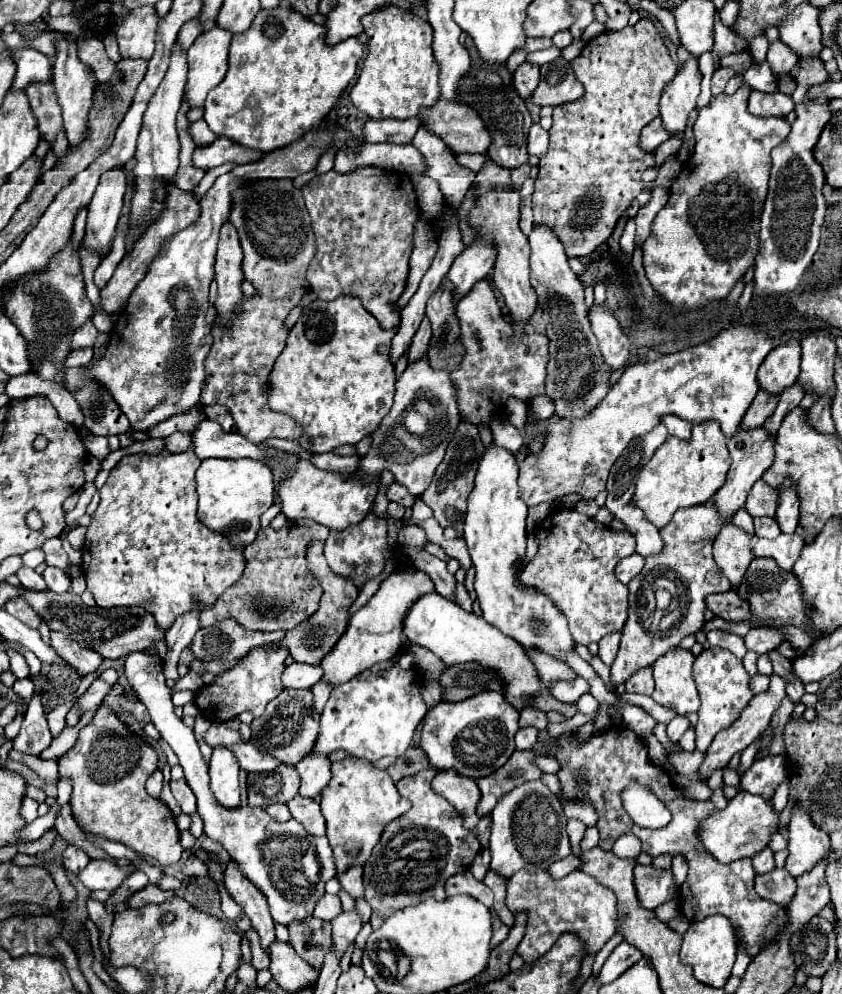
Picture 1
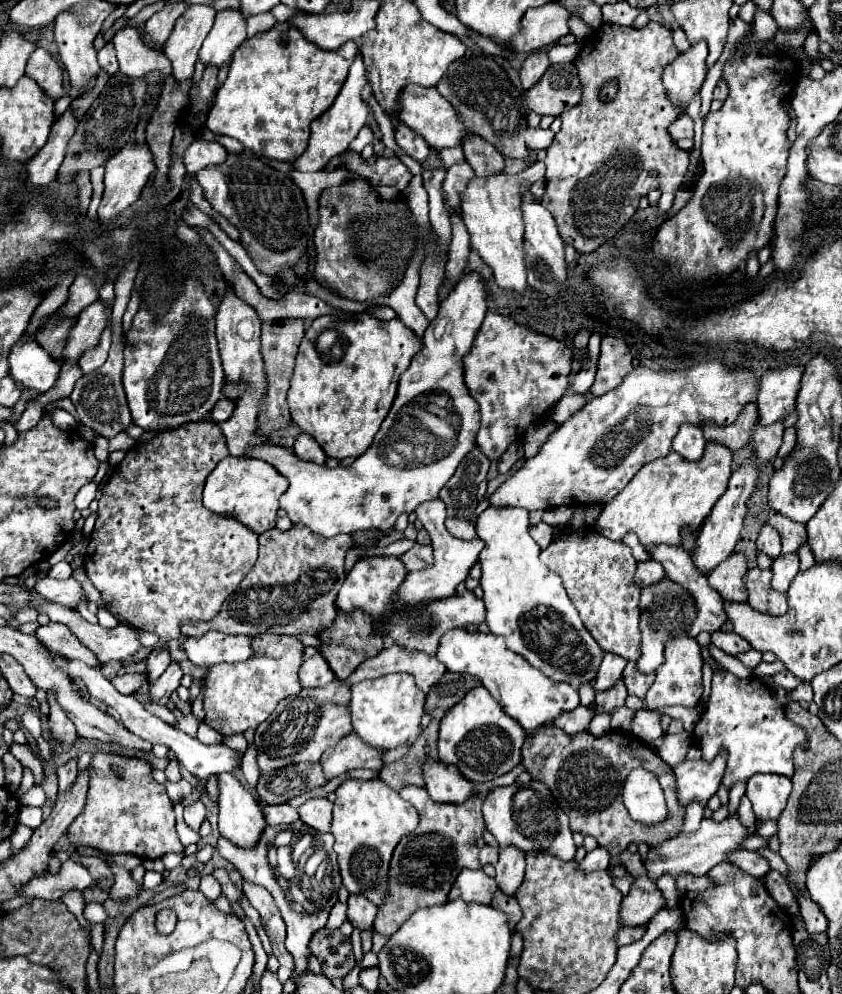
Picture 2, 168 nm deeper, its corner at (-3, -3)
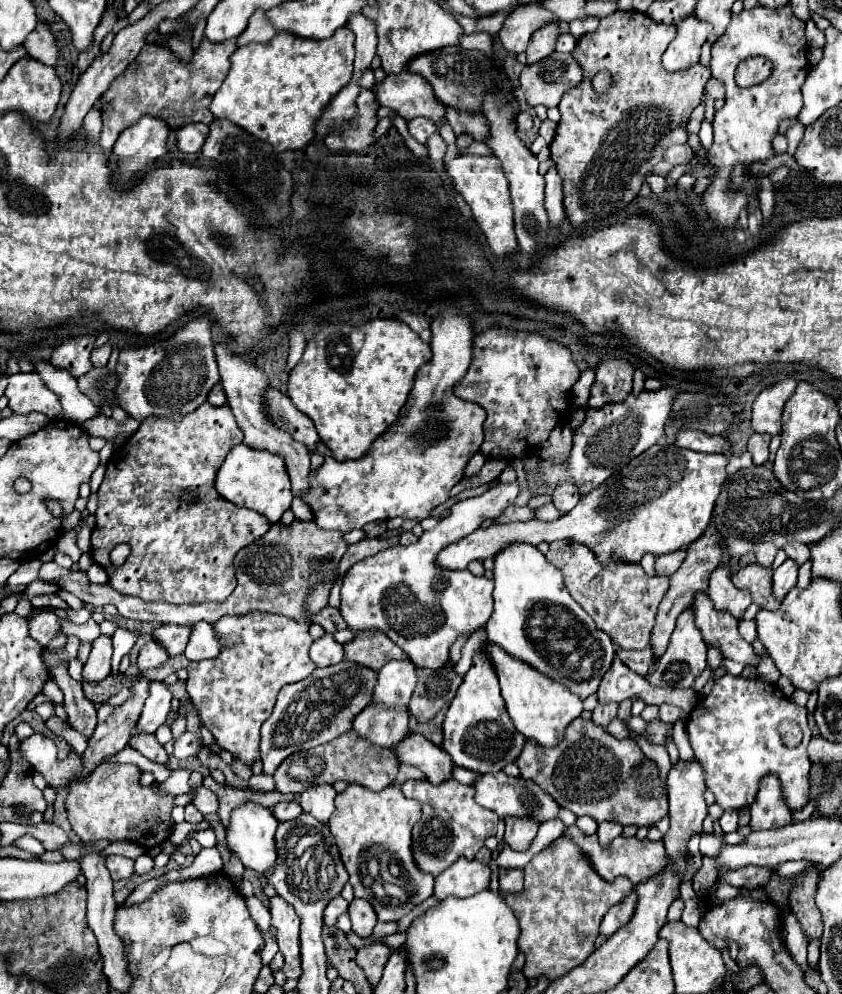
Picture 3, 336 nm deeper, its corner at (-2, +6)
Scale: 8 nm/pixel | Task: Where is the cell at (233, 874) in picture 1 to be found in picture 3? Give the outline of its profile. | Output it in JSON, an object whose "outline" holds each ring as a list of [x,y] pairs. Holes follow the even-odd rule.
{"outline":[[[271,898],[271,924],[277,928],[277,944],[285,956],[283,974],[287,978],[299,978],[303,974],[301,968],[301,944],[299,944],[299,926],[301,918],[283,898]]]}

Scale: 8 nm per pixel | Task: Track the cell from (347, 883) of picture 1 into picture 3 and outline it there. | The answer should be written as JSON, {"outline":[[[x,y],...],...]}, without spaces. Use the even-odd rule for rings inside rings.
{"outline":[[[355,898],[349,904],[349,916],[351,916],[351,924],[353,924],[353,932],[361,938],[369,936],[373,926],[377,924],[377,916],[373,912],[373,906],[367,900],[359,900]]]}

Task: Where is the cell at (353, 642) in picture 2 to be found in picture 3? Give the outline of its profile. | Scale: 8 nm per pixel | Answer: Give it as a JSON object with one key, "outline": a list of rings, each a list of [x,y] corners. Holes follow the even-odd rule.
{"outline":[[[359,632],[355,634],[355,640],[343,648],[347,660],[369,666],[371,670],[377,670],[391,660],[409,660],[409,656],[383,632]]]}

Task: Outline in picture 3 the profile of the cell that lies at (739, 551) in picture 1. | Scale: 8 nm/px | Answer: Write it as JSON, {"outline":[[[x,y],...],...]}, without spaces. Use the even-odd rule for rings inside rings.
{"outline":[[[717,568],[711,574],[709,580],[709,590],[707,590],[715,610],[725,610],[733,614],[737,620],[741,620],[743,612],[751,606],[751,592],[749,590],[739,590],[731,582],[731,572],[727,568]]]}

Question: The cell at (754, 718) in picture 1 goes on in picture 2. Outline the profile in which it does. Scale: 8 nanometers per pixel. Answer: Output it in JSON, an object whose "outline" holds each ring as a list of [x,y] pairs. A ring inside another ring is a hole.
{"outline":[[[722,749],[718,757],[710,763],[698,759],[676,765],[672,771],[678,783],[680,805],[688,805],[692,799],[706,805],[706,801],[718,791],[724,769],[726,769],[726,749]]]}

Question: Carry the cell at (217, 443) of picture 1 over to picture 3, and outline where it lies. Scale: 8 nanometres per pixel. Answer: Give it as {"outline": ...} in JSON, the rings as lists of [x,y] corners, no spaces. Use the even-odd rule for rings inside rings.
{"outline":[[[447,308],[441,312],[437,320],[433,320],[431,330],[433,330],[431,340],[433,358],[417,372],[413,392],[405,408],[401,410],[399,420],[373,442],[373,446],[365,456],[345,462],[337,462],[331,456],[327,456],[323,466],[311,472],[309,482],[313,484],[313,492],[309,492],[309,500],[305,502],[311,506],[317,526],[325,530],[349,532],[355,528],[363,528],[369,522],[383,522],[395,516],[421,522],[423,518],[429,518],[437,506],[445,504],[451,498],[451,488],[463,478],[465,474],[463,470],[469,458],[475,452],[479,452],[479,446],[483,444],[485,410],[479,404],[465,402],[453,396],[453,386],[467,372],[471,360],[473,330],[469,318],[465,314],[457,314],[451,308]]]}

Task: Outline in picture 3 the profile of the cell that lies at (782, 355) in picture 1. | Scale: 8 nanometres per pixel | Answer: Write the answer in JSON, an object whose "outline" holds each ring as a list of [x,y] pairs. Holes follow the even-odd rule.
{"outline":[[[783,380],[763,390],[757,396],[757,400],[753,402],[753,418],[751,418],[753,432],[771,434],[771,436],[781,432],[781,414],[783,414],[785,402],[795,392],[795,386],[797,384],[793,380]]]}

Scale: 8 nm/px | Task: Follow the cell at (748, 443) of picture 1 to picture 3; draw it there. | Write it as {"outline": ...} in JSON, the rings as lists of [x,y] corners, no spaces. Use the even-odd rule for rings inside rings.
{"outline":[[[709,530],[699,538],[695,540],[689,548],[687,548],[689,556],[685,558],[685,562],[681,564],[681,568],[671,576],[671,586],[667,590],[667,594],[663,596],[661,604],[659,604],[659,612],[657,612],[657,624],[653,626],[651,630],[651,648],[653,648],[653,654],[655,654],[655,660],[661,658],[669,646],[669,638],[675,630],[675,622],[677,622],[677,616],[687,610],[691,604],[693,604],[693,598],[695,594],[699,592],[707,592],[707,586],[709,586],[709,576],[711,572],[717,568],[719,560],[723,558],[723,546],[721,546],[721,536],[713,536],[709,534]]]}

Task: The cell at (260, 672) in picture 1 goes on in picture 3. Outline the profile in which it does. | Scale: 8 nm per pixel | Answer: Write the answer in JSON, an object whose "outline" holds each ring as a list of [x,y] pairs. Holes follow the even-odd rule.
{"outline":[[[393,536],[391,540],[373,538],[351,544],[339,562],[335,578],[331,582],[319,582],[309,590],[309,596],[305,600],[307,618],[291,620],[267,612],[249,612],[243,616],[223,616],[221,620],[213,622],[213,632],[221,642],[221,652],[213,660],[189,662],[187,694],[191,696],[191,702],[197,706],[201,722],[207,730],[213,732],[217,744],[223,750],[231,752],[237,760],[241,760],[247,766],[253,766],[253,762],[261,758],[259,728],[271,716],[277,692],[285,684],[299,682],[315,670],[315,664],[309,658],[309,646],[313,644],[313,638],[309,634],[311,616],[319,614],[329,604],[329,592],[335,580],[343,578],[349,566],[397,544],[397,536]]]}

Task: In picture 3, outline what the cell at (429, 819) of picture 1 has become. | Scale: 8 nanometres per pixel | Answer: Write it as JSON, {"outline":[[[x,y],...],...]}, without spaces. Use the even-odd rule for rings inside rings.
{"outline":[[[455,778],[437,786],[427,780],[407,780],[401,790],[407,798],[415,798],[423,806],[423,816],[413,828],[413,856],[423,872],[439,876],[459,856],[473,860],[483,848],[485,838],[497,834],[499,816],[475,802],[473,786],[465,786]]]}

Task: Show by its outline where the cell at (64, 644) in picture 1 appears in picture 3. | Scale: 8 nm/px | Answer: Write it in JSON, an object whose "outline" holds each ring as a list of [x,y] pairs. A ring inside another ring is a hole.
{"outline":[[[43,612],[29,620],[29,634],[41,646],[47,646],[49,640],[53,640],[53,636],[57,636],[57,632],[61,630],[59,624],[61,624],[61,618],[55,612]]]}

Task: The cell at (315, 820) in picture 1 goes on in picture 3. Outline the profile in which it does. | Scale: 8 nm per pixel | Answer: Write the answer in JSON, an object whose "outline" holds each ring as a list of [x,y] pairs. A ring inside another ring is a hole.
{"outline":[[[317,784],[299,794],[299,804],[305,814],[315,816],[319,822],[327,822],[335,810],[335,788],[331,784]]]}

